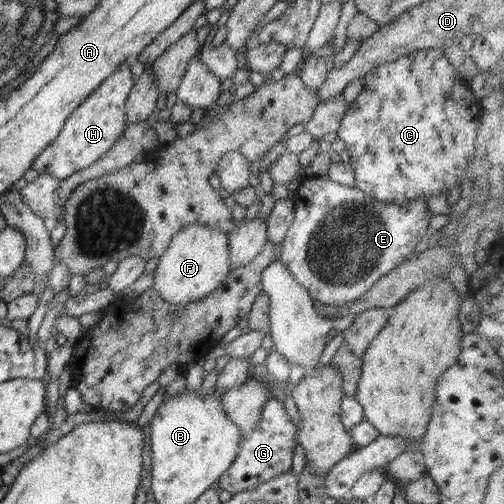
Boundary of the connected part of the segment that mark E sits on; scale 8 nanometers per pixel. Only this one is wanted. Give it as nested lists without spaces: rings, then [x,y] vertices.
[[[328,175],[303,178],[295,192],[294,220],[281,242],[279,260],[309,292],[312,301],[338,308],[362,298],[382,275],[402,264],[416,244],[426,235],[433,214],[427,201],[416,199],[404,203],[383,203],[359,188],[332,181]]]

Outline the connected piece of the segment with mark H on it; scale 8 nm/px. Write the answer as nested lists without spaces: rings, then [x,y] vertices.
[[[130,61],[124,62],[110,77],[95,89],[76,110],[65,120],[60,134],[42,150],[34,163],[32,170],[38,173],[46,172],[55,179],[68,178],[74,172],[94,165],[104,157],[114,144],[118,142],[126,125],[126,100],[134,88]]]

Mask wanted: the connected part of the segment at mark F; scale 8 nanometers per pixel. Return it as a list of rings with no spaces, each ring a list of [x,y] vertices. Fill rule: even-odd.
[[[191,224],[179,230],[159,258],[154,271],[153,289],[164,302],[174,306],[186,305],[214,292],[226,278],[231,268],[227,233],[216,227]]]

